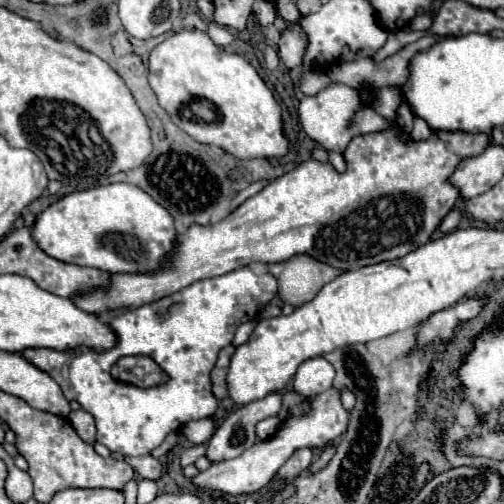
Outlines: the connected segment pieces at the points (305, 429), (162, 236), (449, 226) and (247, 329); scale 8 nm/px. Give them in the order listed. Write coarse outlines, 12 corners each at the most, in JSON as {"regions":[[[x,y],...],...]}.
{"regions":[[[332,387],[272,439],[194,477],[198,487],[260,491],[300,447],[336,441],[350,413]],[[146,191],[70,193],[32,237],[64,263],[150,273],[178,231]],[[460,209],[452,211],[444,217],[440,231],[454,231],[462,219]],[[242,323],[236,329],[232,345],[246,343],[256,323]]]}

